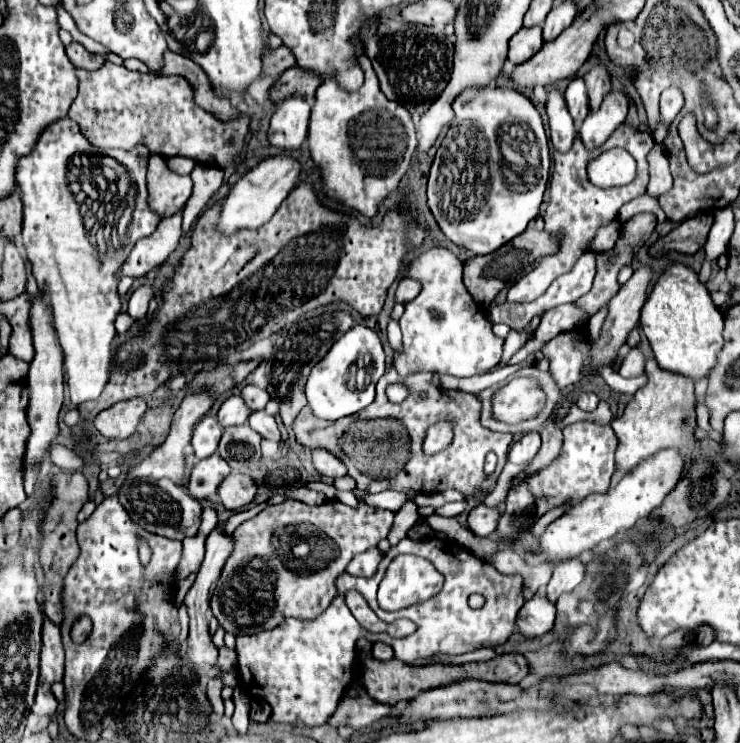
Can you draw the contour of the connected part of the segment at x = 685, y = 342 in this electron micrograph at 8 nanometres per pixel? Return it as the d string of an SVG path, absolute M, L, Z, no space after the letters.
M667 264L665 272L653 284L649 300L645 300L639 324L663 370L673 370L693 380L709 376L717 362L717 352L723 346L723 314L711 302L711 296L699 282L697 272L687 264Z

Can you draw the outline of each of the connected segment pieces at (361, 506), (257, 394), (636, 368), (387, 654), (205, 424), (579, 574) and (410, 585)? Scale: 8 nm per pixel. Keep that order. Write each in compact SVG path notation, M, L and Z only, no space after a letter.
M285 500L275 506L267 506L255 518L245 520L235 532L235 548L221 570L221 576L211 594L211 610L219 624L233 634L247 634L251 630L273 628L275 622L283 618L313 620L317 618L329 602L335 598L335 578L345 572L349 560L377 546L379 540L387 538L393 524L393 512L383 508L373 508L363 500L355 508L345 506L335 500L327 500L319 506L307 506L297 500Z
M247 384L243 390L241 390L241 396L245 400L245 404L251 408L251 410L263 410L267 406L267 402L271 400L269 394L261 388L257 388L255 384Z
M631 348L631 352L625 356L623 366L619 370L619 374L623 378L633 378L633 376L641 376L641 372L645 370L645 356L639 348Z
M377 642L377 644L373 644L371 656L377 658L377 660L391 660L393 658L393 648L383 644L383 642Z
M205 416L193 430L193 448L195 448L195 456L197 458L207 458L217 450L217 444L221 440L223 434L223 426L217 422L215 416Z
M579 558L563 560L561 564L555 566L553 576L547 584L547 598L551 602L557 602L557 598L563 592L571 592L573 588L577 588L583 578L585 578L585 566L581 564Z
M397 556L379 584L379 606L387 612L429 600L443 586L443 576L425 558Z

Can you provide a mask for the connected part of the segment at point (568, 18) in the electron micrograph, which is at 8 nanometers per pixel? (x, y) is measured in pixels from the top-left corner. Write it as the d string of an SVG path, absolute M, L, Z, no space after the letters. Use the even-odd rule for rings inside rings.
M561 2L553 6L543 24L543 42L557 38L565 28L571 26L575 16L577 16L577 6L573 2Z

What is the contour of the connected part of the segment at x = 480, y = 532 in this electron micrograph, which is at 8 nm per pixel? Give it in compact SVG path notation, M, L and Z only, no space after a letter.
M479 504L467 516L469 530L473 534L477 534L477 536L489 536L489 534L495 532L499 516L501 516L501 510L499 508L487 508L487 506Z

